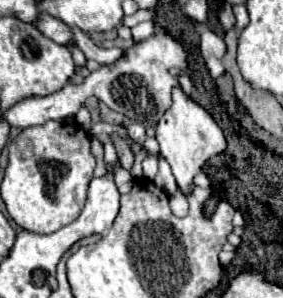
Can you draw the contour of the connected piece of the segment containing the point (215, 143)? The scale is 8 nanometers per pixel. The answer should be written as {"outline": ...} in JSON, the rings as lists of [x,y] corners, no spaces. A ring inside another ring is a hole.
{"outline":[[[181,88],[173,90],[173,104],[157,124],[157,142],[161,146],[161,156],[169,162],[169,166],[173,170],[177,188],[185,196],[189,196],[193,192],[193,188],[195,188],[193,178],[201,172],[203,164],[211,156],[221,154],[227,146],[225,136],[223,136],[221,128],[215,124],[215,120],[199,104],[195,104],[191,98],[187,98]]]}

